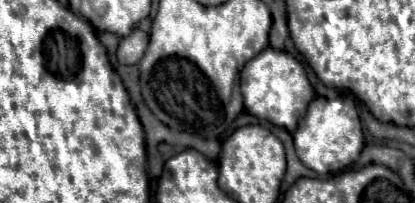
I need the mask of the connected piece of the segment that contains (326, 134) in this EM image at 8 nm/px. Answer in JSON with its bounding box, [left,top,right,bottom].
[294,97,364,175]

